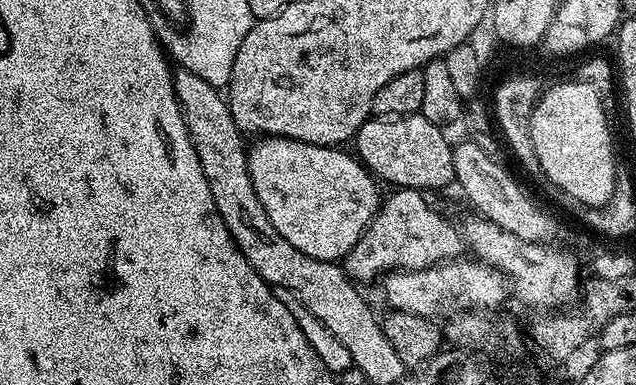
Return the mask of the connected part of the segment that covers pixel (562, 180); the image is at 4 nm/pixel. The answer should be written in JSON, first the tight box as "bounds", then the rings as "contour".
{"bounds":[531,81,619,207],"contour":[[[557,81],[553,85],[536,102],[531,117],[531,140],[541,166],[540,174],[549,178],[554,188],[571,194],[584,205],[603,207],[613,195],[619,170],[613,156],[610,116],[591,85],[576,81]]]}

